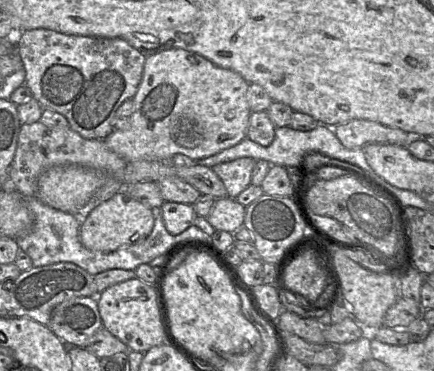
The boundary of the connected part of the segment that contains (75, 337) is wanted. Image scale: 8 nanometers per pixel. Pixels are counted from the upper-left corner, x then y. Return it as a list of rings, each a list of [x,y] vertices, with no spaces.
[[[71,298],[62,302],[53,310],[48,327],[65,345],[86,348],[91,343],[91,338],[103,327],[97,298]]]

